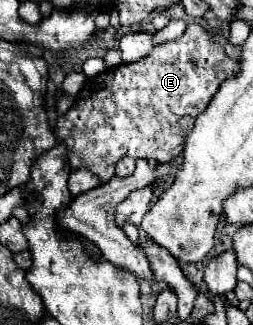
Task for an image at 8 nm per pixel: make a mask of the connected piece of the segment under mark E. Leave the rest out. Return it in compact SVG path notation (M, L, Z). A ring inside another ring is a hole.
M191 23L179 39L155 45L147 57L107 69L103 77L87 79L71 109L57 119L53 129L57 141L67 145L71 171L83 167L97 175L101 183L107 183L115 175L117 161L123 157L151 159L159 163L179 157L183 153L185 139L193 129L195 117L209 105L219 85L231 77L231 73L235 73L235 65L237 61L225 55L223 47L215 41L215 35L209 29Z

